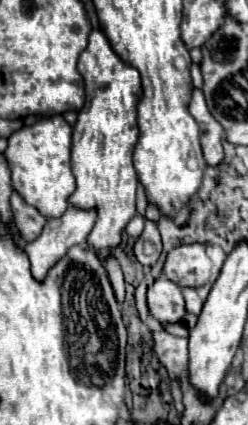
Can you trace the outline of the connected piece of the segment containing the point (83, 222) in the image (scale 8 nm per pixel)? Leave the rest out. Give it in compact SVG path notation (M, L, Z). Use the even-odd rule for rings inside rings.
M70 205L62 217L48 219L40 237L26 245L32 275L44 279L48 269L66 255L72 245L84 245L96 221L96 209L78 209Z

